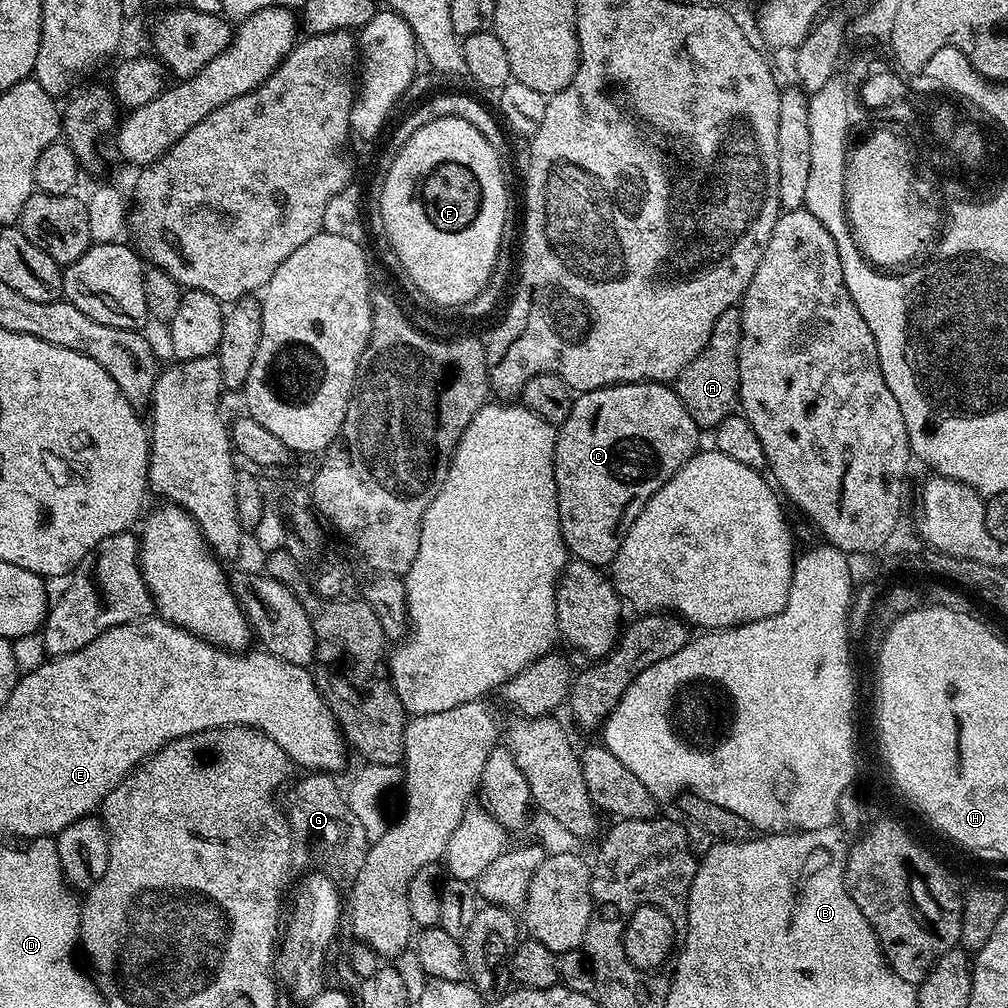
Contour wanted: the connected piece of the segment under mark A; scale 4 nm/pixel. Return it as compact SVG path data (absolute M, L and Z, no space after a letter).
M739 307L726 310L722 314L722 318L718 318L718 322L714 322L714 330L712 337L708 339L708 345L704 347L704 351L694 358L694 362L690 362L686 366L686 370L682 370L682 374L677 376L674 381L674 387L678 398L686 406L686 410L690 414L690 418L694 418L696 427L701 430L714 430L717 426L737 411L740 403L740 379L738 378L738 358L740 357L740 310Z

